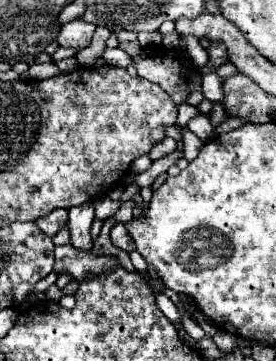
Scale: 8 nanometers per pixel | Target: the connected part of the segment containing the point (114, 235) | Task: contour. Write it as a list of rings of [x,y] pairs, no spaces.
[[[120,222],[120,224],[116,224],[116,226],[112,228],[110,238],[112,238],[112,244],[114,244],[114,246],[118,246],[118,248],[122,248],[122,250],[126,250],[126,252],[132,252],[132,250],[134,250],[134,240],[130,238],[128,228],[126,228],[124,222]]]

